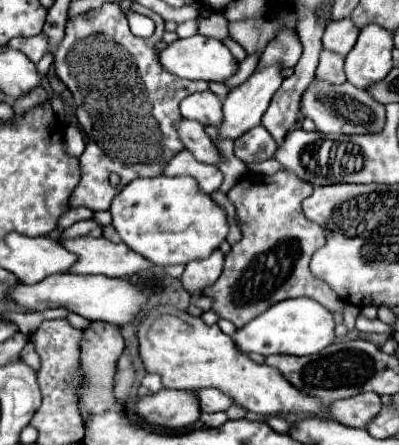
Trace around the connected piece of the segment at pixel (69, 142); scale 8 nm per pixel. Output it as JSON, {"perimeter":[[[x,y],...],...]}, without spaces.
{"perimeter":[[[66,126],[66,146],[72,156],[80,156],[84,152],[84,136],[76,126]]]}

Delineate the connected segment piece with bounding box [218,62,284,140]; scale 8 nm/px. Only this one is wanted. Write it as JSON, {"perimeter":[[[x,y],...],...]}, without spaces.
{"perimeter":[[[276,62],[276,64],[272,64],[272,66],[266,66],[266,68],[260,68],[260,70],[256,70],[244,84],[240,84],[238,88],[234,88],[234,90],[226,96],[226,100],[224,100],[224,120],[222,120],[222,124],[218,126],[220,136],[234,140],[234,138],[242,136],[244,132],[248,132],[250,128],[254,128],[254,126],[260,124],[262,114],[266,112],[266,108],[268,108],[274,92],[280,88],[280,84],[282,84],[282,80],[284,80],[282,70],[284,70],[284,66],[282,66],[280,62]]]}

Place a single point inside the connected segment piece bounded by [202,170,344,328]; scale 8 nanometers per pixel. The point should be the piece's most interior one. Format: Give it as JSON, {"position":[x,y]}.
{"position":[270,264]}

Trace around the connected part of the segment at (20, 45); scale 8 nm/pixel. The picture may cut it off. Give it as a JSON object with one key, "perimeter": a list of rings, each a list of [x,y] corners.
{"perimeter":[[[38,34],[38,36],[32,36],[32,38],[12,38],[8,42],[8,46],[24,52],[34,64],[40,62],[40,58],[50,52],[50,40],[48,40],[46,34]]]}

